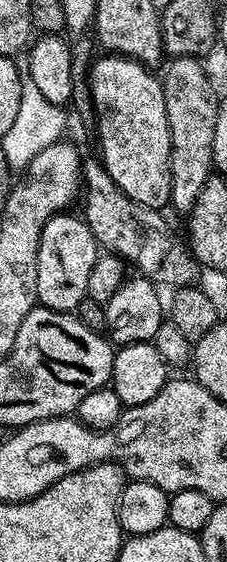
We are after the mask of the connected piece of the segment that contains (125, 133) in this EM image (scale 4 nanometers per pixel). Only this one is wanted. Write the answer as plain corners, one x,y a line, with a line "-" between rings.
109,52
95,57
89,67
91,102
94,105
98,146
102,149
100,161
108,176
118,185
124,197
148,209
161,211
170,206
172,180
170,179
170,133
168,132
168,112
164,108
162,79
153,69
143,66
135,58

